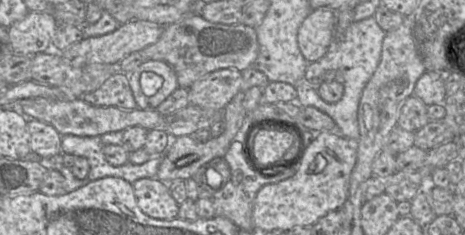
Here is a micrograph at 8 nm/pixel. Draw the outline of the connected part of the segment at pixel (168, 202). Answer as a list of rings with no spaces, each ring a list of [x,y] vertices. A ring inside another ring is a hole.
[[[141,178],[132,183],[139,208],[155,219],[178,217],[179,203],[173,198],[169,184],[157,178]]]

